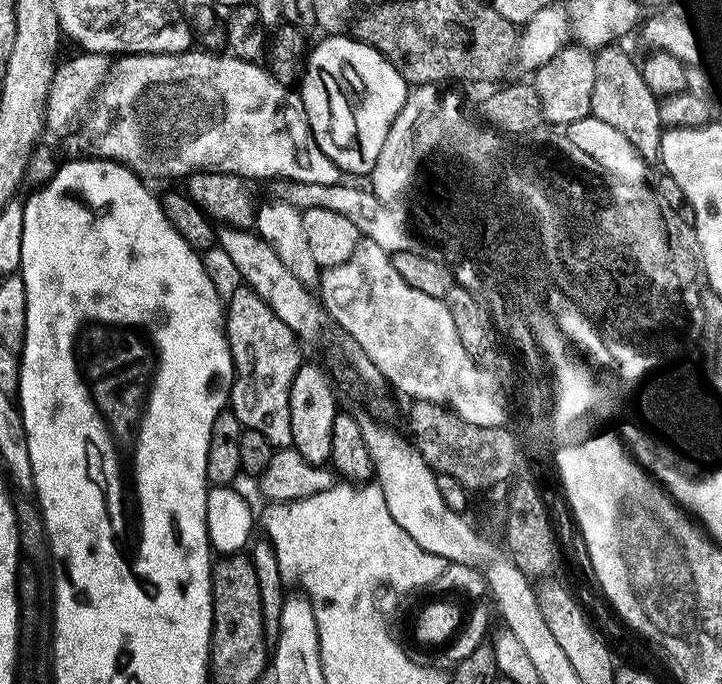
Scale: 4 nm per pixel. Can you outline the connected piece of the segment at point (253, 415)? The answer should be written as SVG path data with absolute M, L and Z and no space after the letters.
M243 286L226 304L226 327L236 379L232 381L230 411L249 432L262 434L273 449L292 448L294 430L290 430L290 390L298 370L306 363L300 353L302 341L282 322L255 290Z

